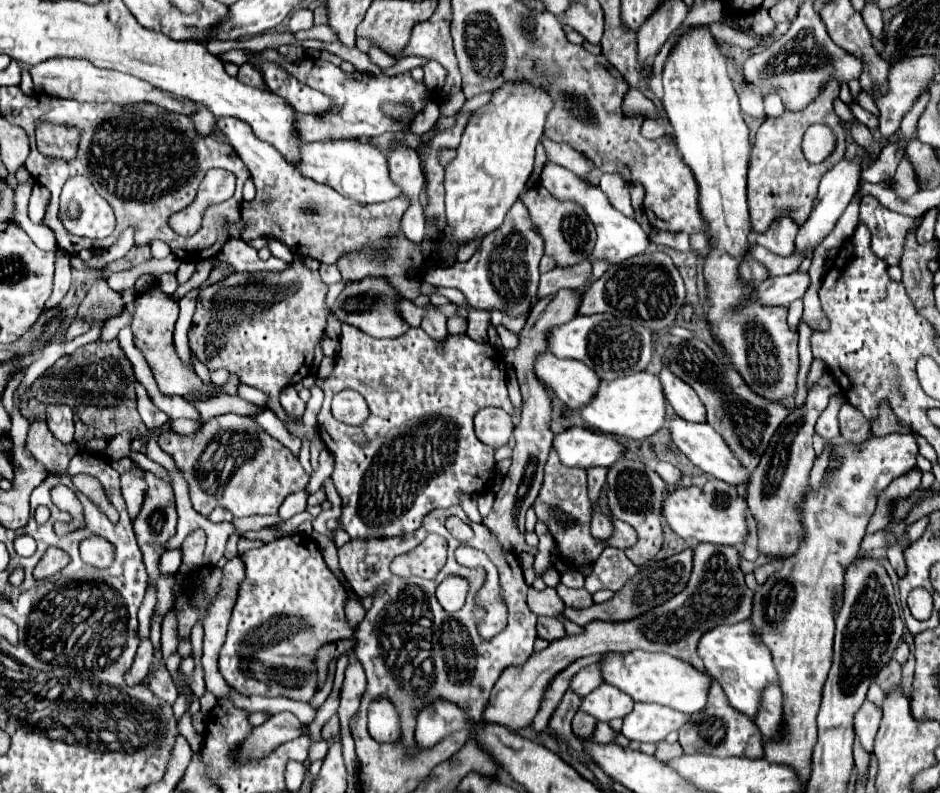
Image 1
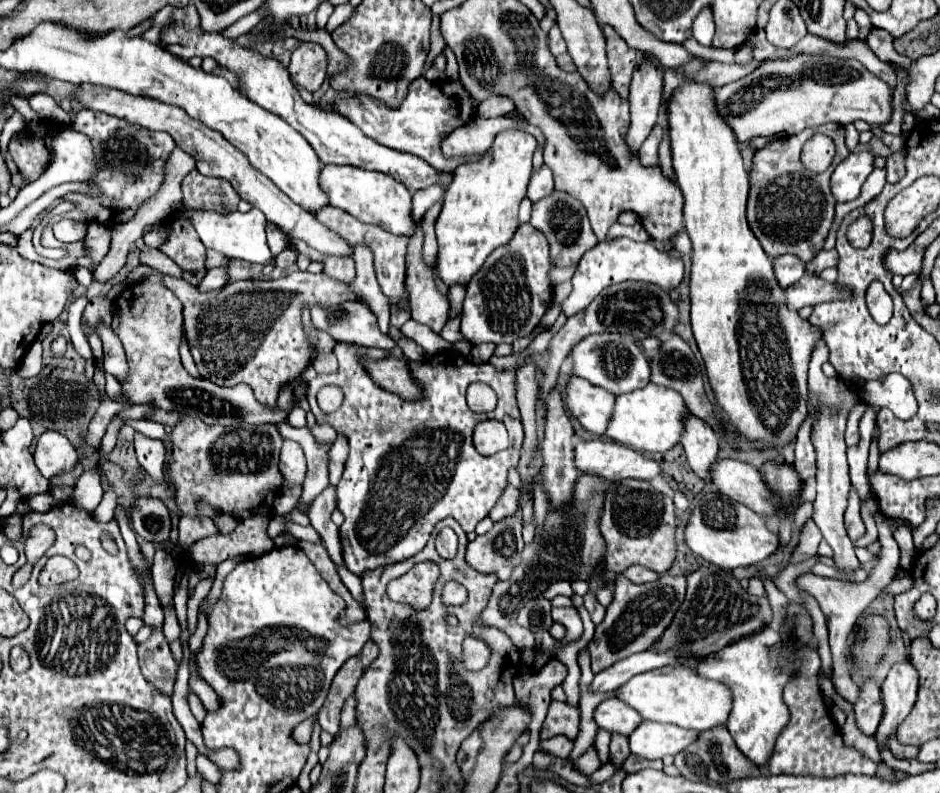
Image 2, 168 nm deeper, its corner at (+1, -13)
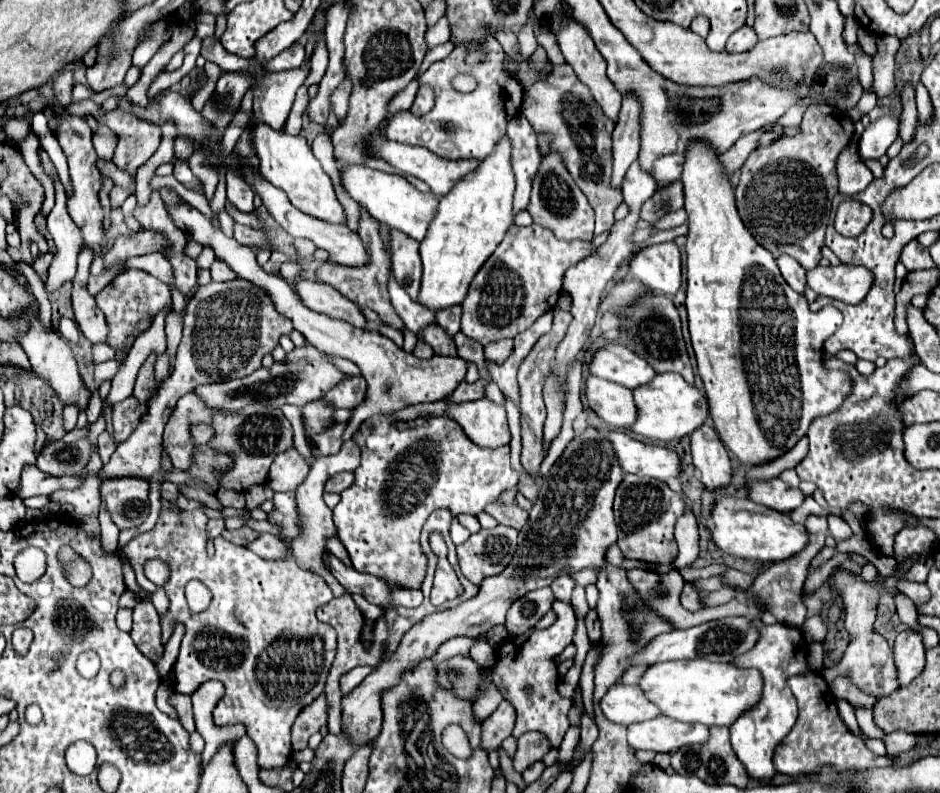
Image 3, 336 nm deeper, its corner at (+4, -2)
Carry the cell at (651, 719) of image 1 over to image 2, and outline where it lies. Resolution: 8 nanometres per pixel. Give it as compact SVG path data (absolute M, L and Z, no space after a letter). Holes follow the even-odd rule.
M643 721L631 735L629 747L633 755L645 759L663 759L665 755L677 755L697 739L697 731L681 729L671 723Z

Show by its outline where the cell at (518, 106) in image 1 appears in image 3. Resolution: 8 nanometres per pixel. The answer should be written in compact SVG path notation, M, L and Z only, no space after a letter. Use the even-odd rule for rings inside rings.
M502 140L496 144L492 156L482 160L480 168L472 172L468 180L460 180L460 184L452 188L452 194L448 192L448 196L440 198L438 214L430 224L426 238L420 242L424 272L418 304L438 312L464 302L476 272L492 256L512 224L514 188L516 182L510 164L510 140Z

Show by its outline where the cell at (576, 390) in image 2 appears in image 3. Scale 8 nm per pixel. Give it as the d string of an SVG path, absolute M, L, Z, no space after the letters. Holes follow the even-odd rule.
M590 376L586 382L586 398L588 406L614 428L630 428L636 422L638 408L632 390L616 382Z

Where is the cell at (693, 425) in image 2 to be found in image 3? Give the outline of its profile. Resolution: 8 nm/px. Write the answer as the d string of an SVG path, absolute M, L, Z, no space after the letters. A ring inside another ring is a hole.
M704 424L690 438L692 438L690 448L694 466L702 472L702 484L710 492L726 488L732 480L734 466L730 462L730 454L722 446L714 428Z

